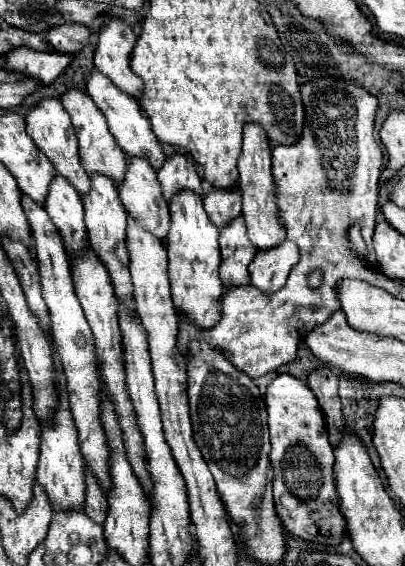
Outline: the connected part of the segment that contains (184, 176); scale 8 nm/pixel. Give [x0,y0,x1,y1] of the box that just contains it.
[158,153,202,201]

